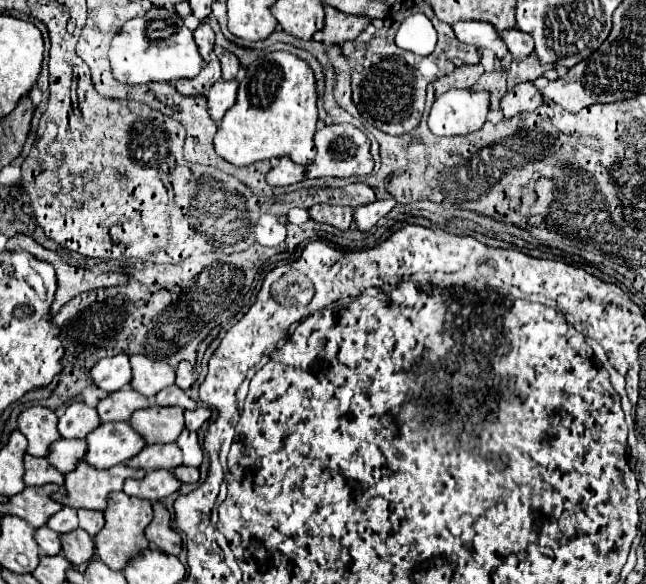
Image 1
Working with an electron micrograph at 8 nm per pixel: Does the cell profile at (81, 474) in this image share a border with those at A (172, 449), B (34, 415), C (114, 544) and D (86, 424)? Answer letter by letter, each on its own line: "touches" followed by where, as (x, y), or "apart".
A: touches (135, 467)
B: apart
C: touches (107, 497)
D: apart

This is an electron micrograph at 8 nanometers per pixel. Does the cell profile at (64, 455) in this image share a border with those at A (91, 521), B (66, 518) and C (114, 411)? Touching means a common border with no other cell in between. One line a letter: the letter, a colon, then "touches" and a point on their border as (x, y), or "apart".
A: apart
B: apart
C: apart

